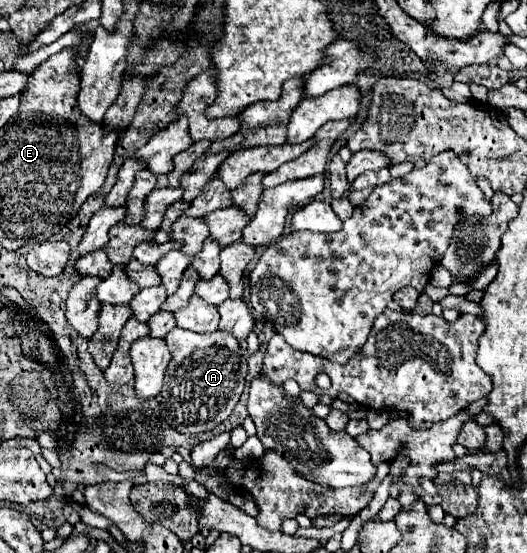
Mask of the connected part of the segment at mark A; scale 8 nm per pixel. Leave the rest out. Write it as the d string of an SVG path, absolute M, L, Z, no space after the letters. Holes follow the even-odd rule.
M175 327L165 337L173 351L173 363L169 363L163 387L175 387L175 395L163 389L161 399L161 429L165 447L177 447L179 435L201 435L215 429L225 421L237 405L247 375L247 359L239 347L239 341L229 331L195 333ZM175 397L175 399L173 399Z

